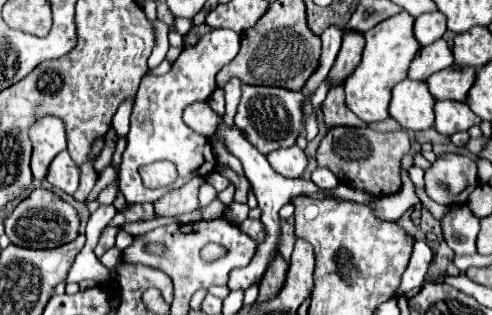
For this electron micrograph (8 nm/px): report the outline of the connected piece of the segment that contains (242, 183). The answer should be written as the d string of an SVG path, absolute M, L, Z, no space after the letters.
M226 169L224 171L224 175L236 185L236 195L234 195L234 201L238 201L238 203L246 203L246 195L248 195L248 189L250 189L250 183L248 183L248 179L246 177L240 177L240 175L236 175L232 169Z

